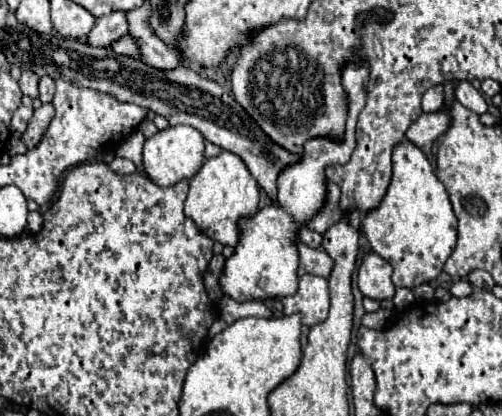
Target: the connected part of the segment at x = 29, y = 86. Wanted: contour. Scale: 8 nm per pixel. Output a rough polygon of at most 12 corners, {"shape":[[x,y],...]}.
{"shape":[[23,71],[19,79],[23,95],[37,97],[39,77]]}

